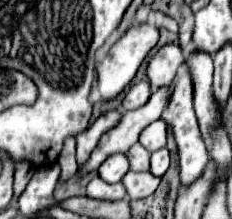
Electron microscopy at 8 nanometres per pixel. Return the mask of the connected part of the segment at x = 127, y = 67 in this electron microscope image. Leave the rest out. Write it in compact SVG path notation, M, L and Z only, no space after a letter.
M150 23L130 27L108 51L98 67L98 89L102 101L112 101L134 79L148 51L158 41L158 29Z

